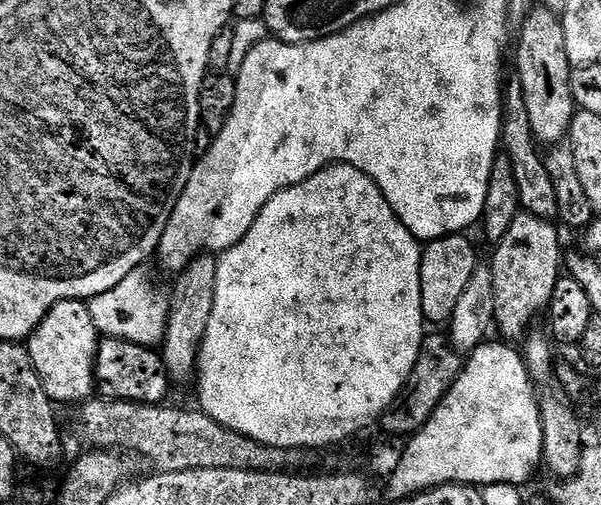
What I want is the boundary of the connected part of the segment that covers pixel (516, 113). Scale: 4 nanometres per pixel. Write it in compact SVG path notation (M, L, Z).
M517 83L506 86L503 93L503 136L502 148L511 159L511 166L517 179L517 195L519 204L524 210L538 217L554 218L559 212L555 184L551 178L551 170L546 160L535 154L537 142L529 129L529 111L525 111L525 95Z

